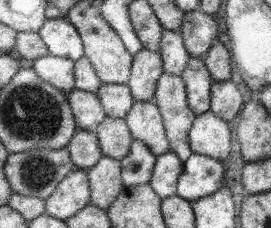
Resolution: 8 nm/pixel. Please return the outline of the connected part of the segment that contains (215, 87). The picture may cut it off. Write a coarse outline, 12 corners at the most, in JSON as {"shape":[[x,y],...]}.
{"shape":[[213,81],[208,110],[234,123],[243,106],[231,81]]}

